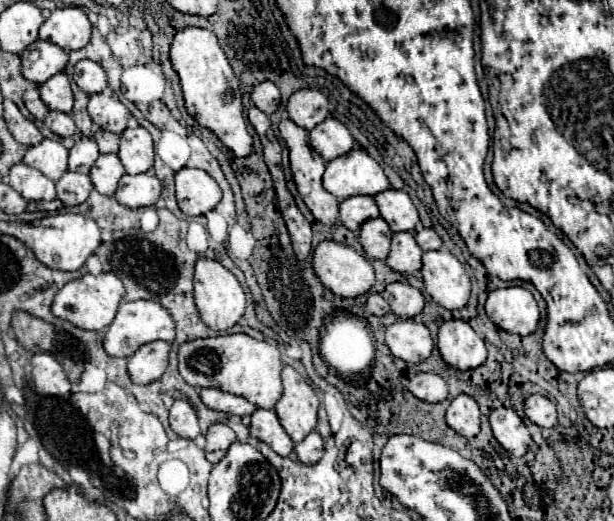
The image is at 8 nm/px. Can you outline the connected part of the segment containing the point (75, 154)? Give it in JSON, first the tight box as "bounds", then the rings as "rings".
{"bounds":[69,137,99,173],"rings":[[[91,137],[75,141],[75,145],[69,149],[69,171],[89,173],[97,157],[99,157],[99,149]]]}

